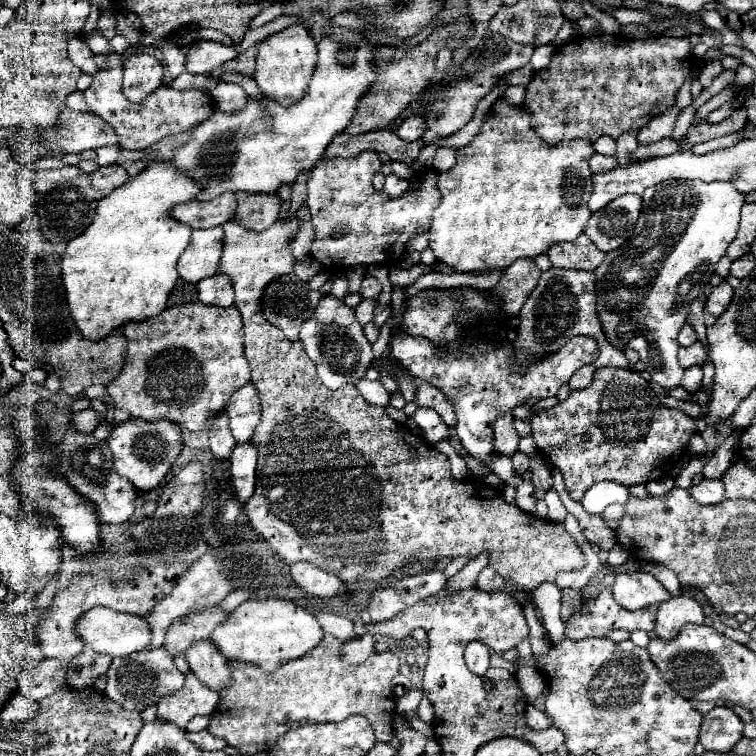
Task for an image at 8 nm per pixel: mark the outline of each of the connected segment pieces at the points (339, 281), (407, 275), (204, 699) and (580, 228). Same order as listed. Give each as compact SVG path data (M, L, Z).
M345 275L335 277L331 293L333 293L335 297L339 297L339 299L345 299L345 297L347 297L347 293L349 293L349 281L347 281L347 277L345 277Z
M417 263L409 269L401 269L401 267L393 267L389 271L389 279L391 279L391 285L401 285L401 287L407 287L407 285L413 285L419 277L427 275L427 273L433 273L437 271L441 263L433 263L433 265L425 265L425 263Z
M191 671L185 675L185 685L169 695L159 699L157 719L173 721L181 729L185 729L187 721L195 715L209 715L217 707L219 695L209 691L205 683L201 683Z
M499 97L473 141L457 149L457 163L437 177L441 203L433 211L429 229L429 247L435 257L451 265L457 273L493 271L505 269L519 257L545 253L553 243L577 239L585 231L585 223L591 215L587 201L593 191L593 173L589 171L593 153L593 143L583 139L561 141L557 145L545 143L533 133L531 115L525 107L513 107L505 97Z

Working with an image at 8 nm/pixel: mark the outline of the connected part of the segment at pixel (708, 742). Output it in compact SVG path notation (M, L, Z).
M713 707L703 715L699 743L705 751L729 753L743 737L743 723L729 707Z

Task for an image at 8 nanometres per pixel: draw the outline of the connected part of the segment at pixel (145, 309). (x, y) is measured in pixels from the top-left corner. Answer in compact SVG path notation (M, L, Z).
M151 161L137 177L111 191L105 199L99 199L93 223L77 239L69 241L61 257L67 305L77 329L87 339L103 339L127 321L151 319L165 309L167 297L179 279L175 269L177 259L187 249L189 235L193 231L187 223L173 219L169 211L183 201L195 199L199 193L199 183L187 173L177 171L171 161Z

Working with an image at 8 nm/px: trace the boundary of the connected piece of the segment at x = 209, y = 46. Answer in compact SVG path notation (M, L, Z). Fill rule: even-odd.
M197 41L189 47L185 57L185 69L189 73L211 73L215 67L235 59L237 51L213 41Z

